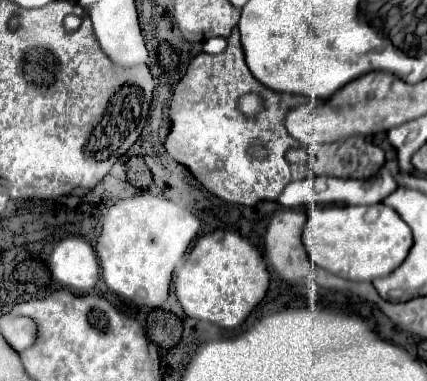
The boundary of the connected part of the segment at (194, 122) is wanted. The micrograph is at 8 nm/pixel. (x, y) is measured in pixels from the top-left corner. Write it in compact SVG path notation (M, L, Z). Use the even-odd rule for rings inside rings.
M234 28L234 32L228 36L228 46L222 54L198 54L190 60L188 70L184 74L184 78L176 84L172 100L170 100L170 110L168 110L168 118L170 118L170 134L164 142L166 152L170 154L170 158L174 158L176 162L180 162L182 166L186 166L190 170L190 174L214 196L232 202L232 204L242 204L242 206L254 206L256 202L262 200L276 200L282 192L282 188L292 182L292 170L286 156L286 150L290 148L298 148L298 140L294 140L292 136L288 136L286 128L284 128L284 114L292 108L296 108L298 104L304 104L304 96L290 96L290 94L280 94L280 92L270 92L270 88L266 88L264 84L258 84L258 80L254 80L254 76L250 74L246 62L244 62L244 52L240 46L240 34L238 28ZM248 92L256 92L260 96L264 96L264 110L260 114L256 114L256 118L248 118L242 112L238 112L236 102L238 96L248 94ZM258 140L264 144L266 148L266 156L264 158L256 158L248 152L250 144Z

